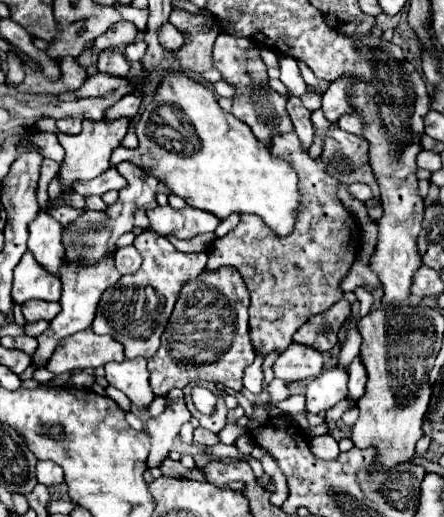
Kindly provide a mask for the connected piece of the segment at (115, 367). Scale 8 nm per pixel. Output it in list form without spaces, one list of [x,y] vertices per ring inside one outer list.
[[[145,358],[105,364],[105,378],[111,386],[121,390],[133,404],[149,406],[155,398],[149,386],[149,372]]]

